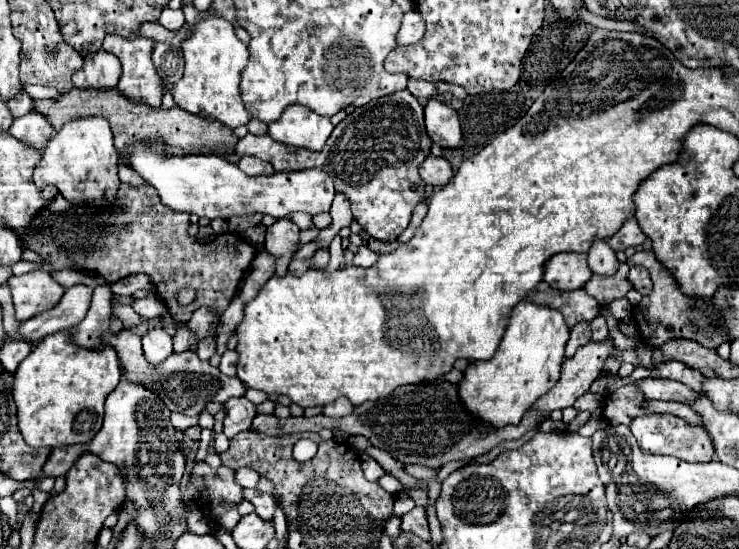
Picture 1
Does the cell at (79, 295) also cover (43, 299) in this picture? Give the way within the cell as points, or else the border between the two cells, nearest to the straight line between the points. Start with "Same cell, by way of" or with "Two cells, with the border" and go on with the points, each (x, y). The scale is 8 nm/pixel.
Two cells, with the border (21, 322), (30, 320), (47, 310), (53, 309), (54, 305), (61, 301), (66, 289)

